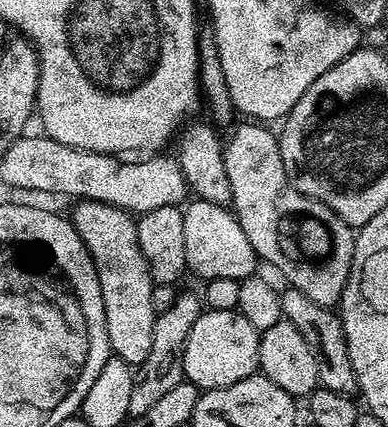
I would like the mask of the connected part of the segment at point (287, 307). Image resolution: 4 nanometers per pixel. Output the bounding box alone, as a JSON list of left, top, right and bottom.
[281,287,358,394]

